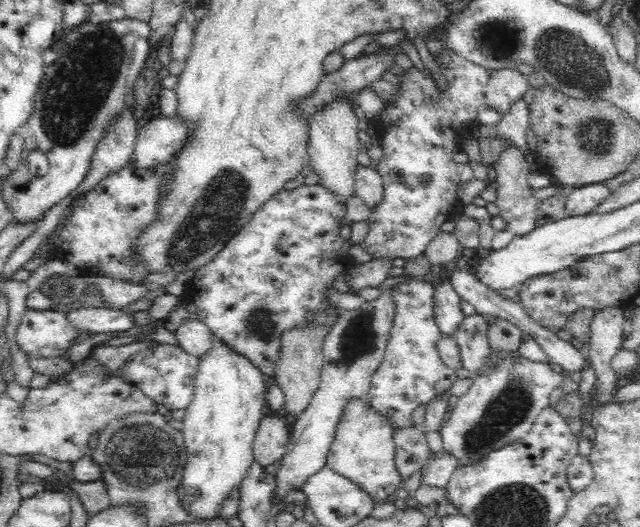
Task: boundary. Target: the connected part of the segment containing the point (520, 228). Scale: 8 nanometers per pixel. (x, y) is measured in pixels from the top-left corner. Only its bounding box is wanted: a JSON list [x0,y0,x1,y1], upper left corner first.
[493,145,539,235]

